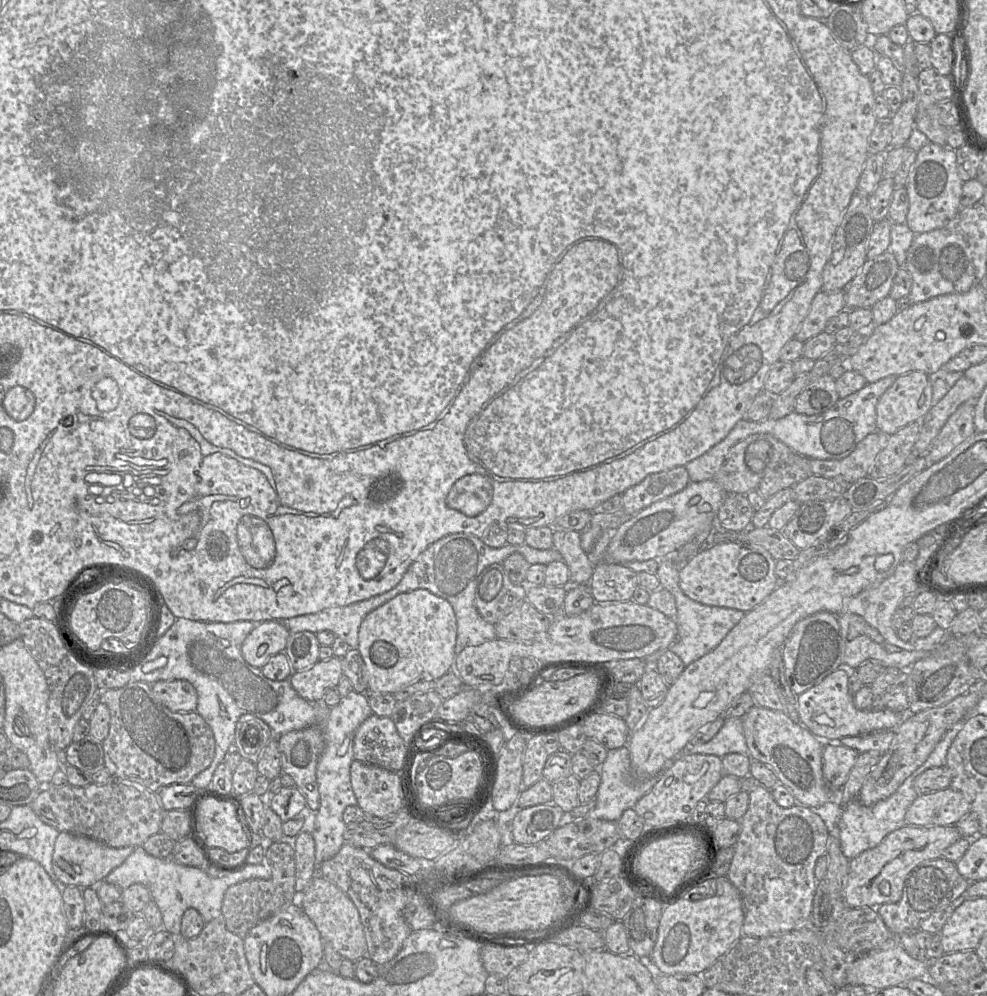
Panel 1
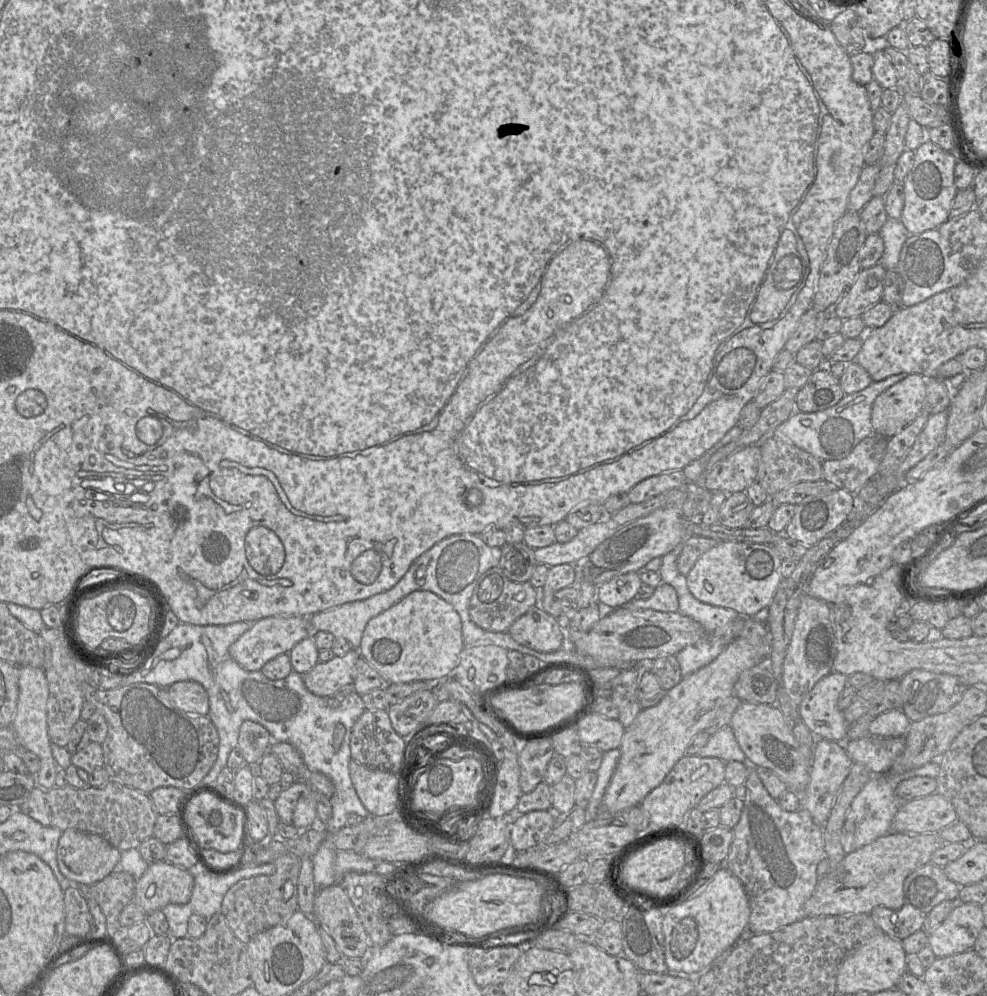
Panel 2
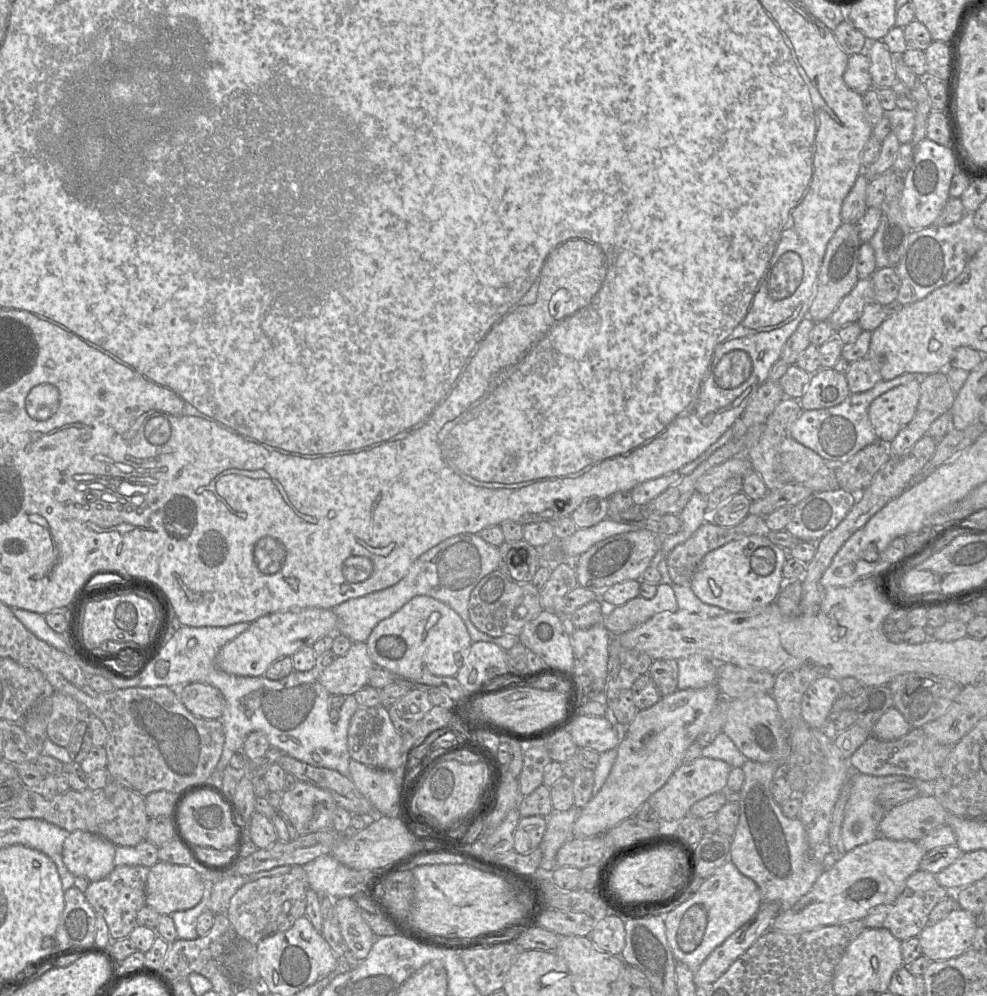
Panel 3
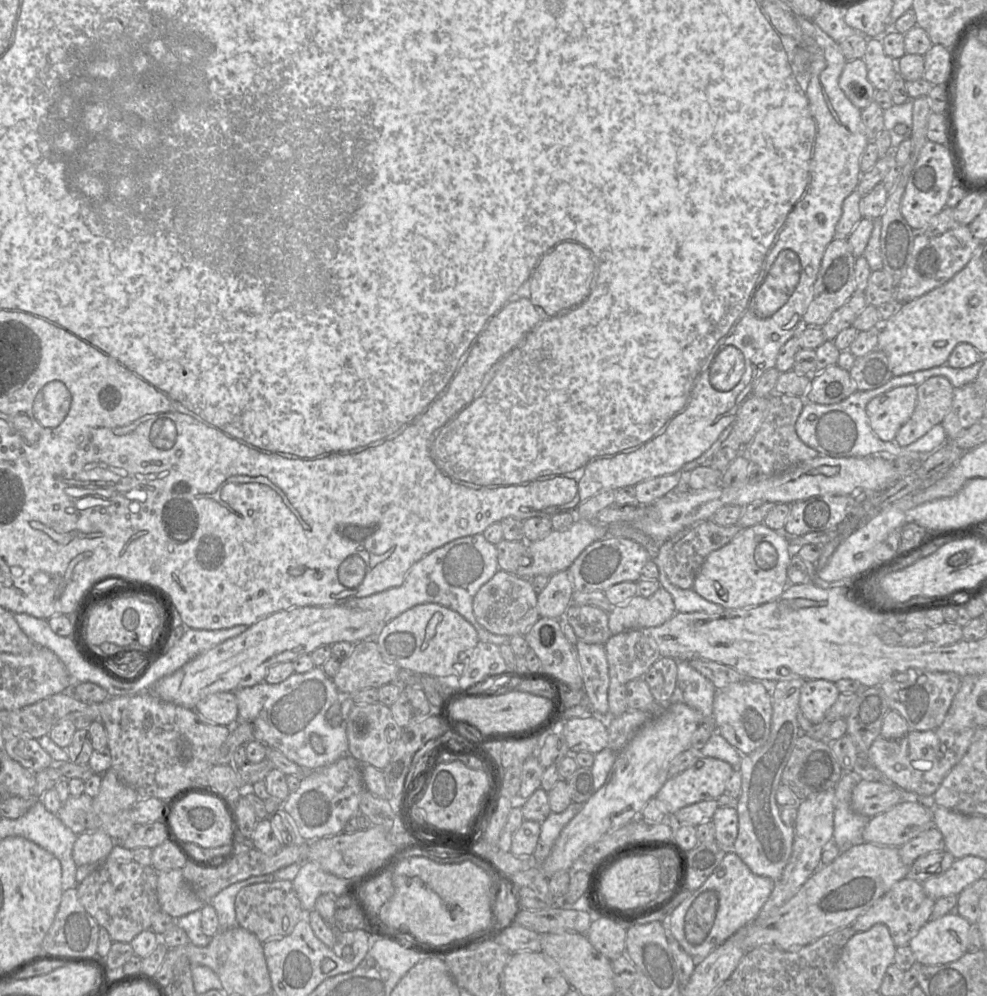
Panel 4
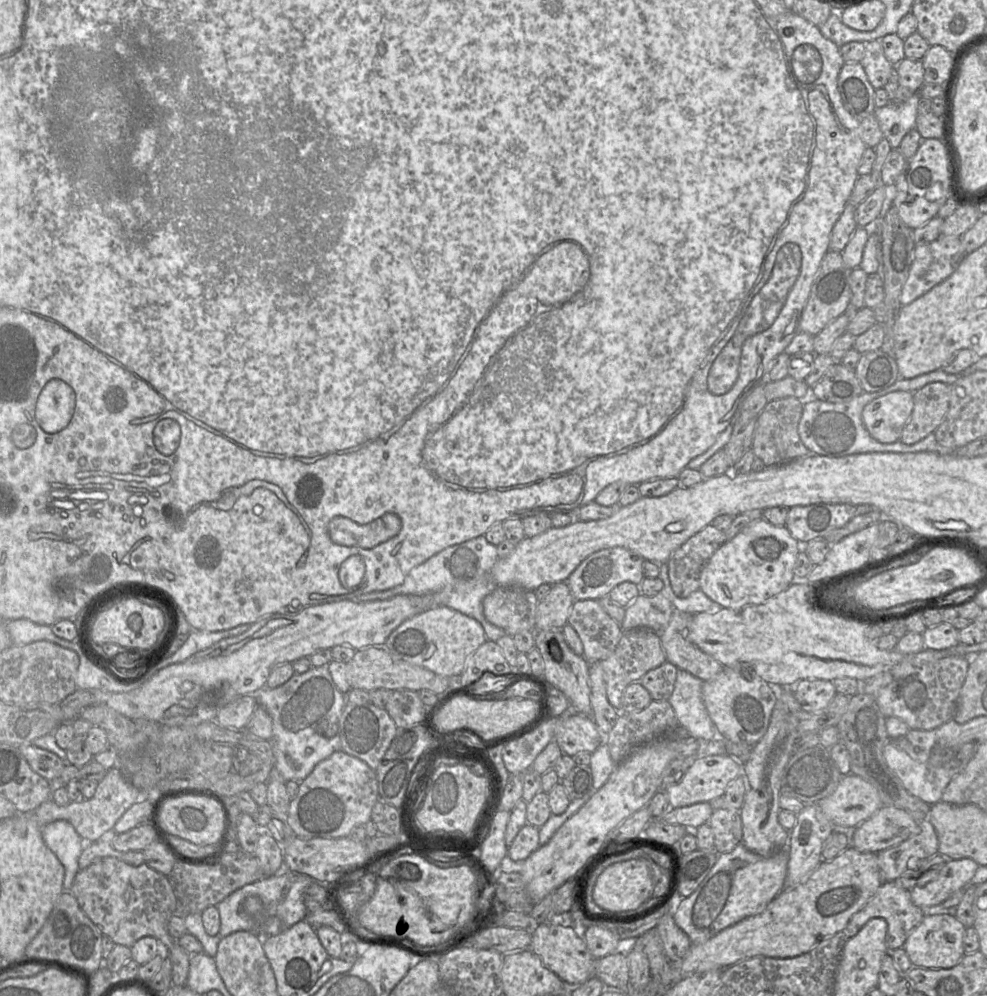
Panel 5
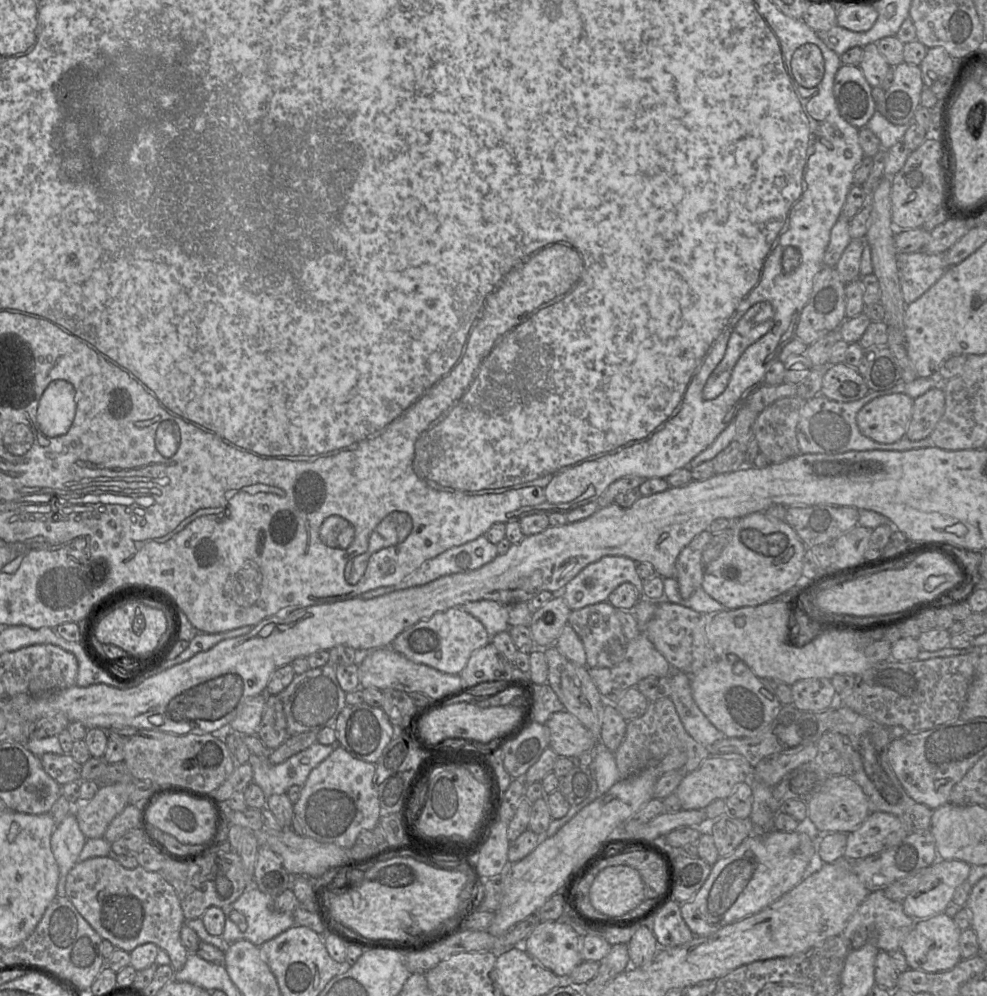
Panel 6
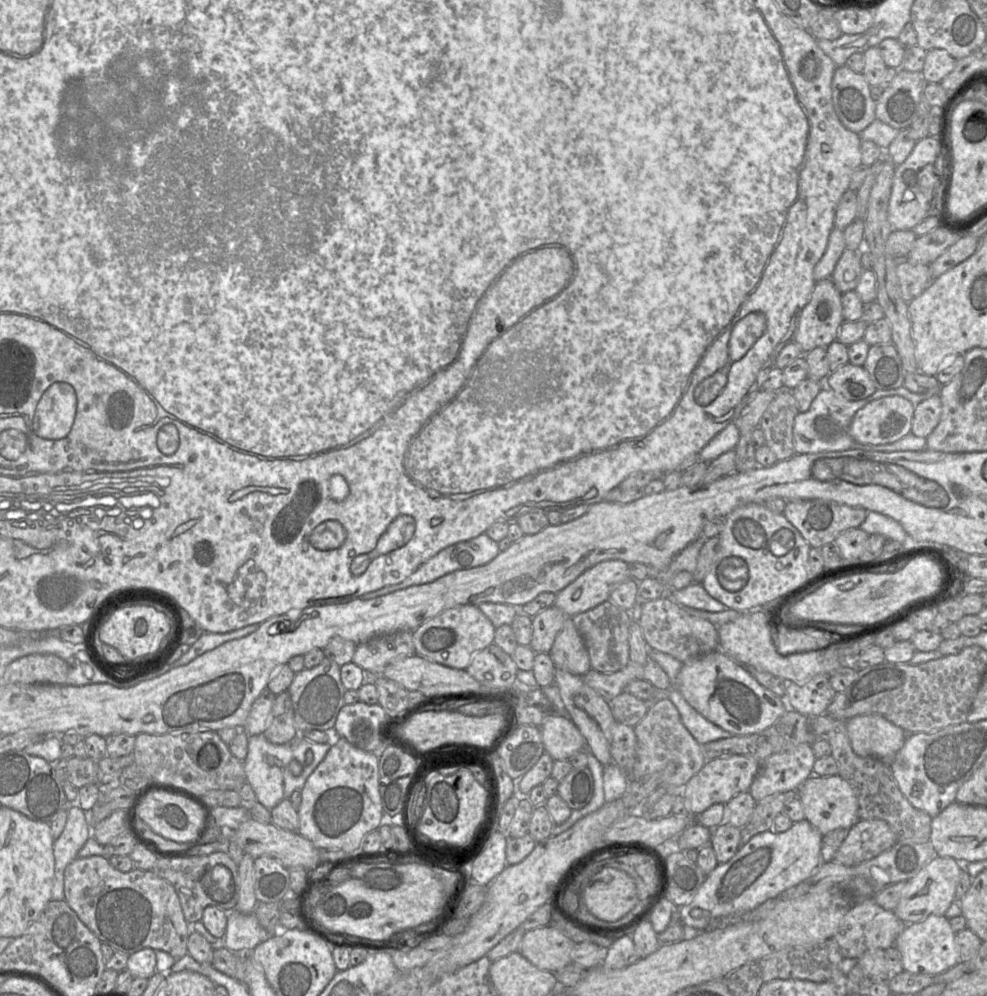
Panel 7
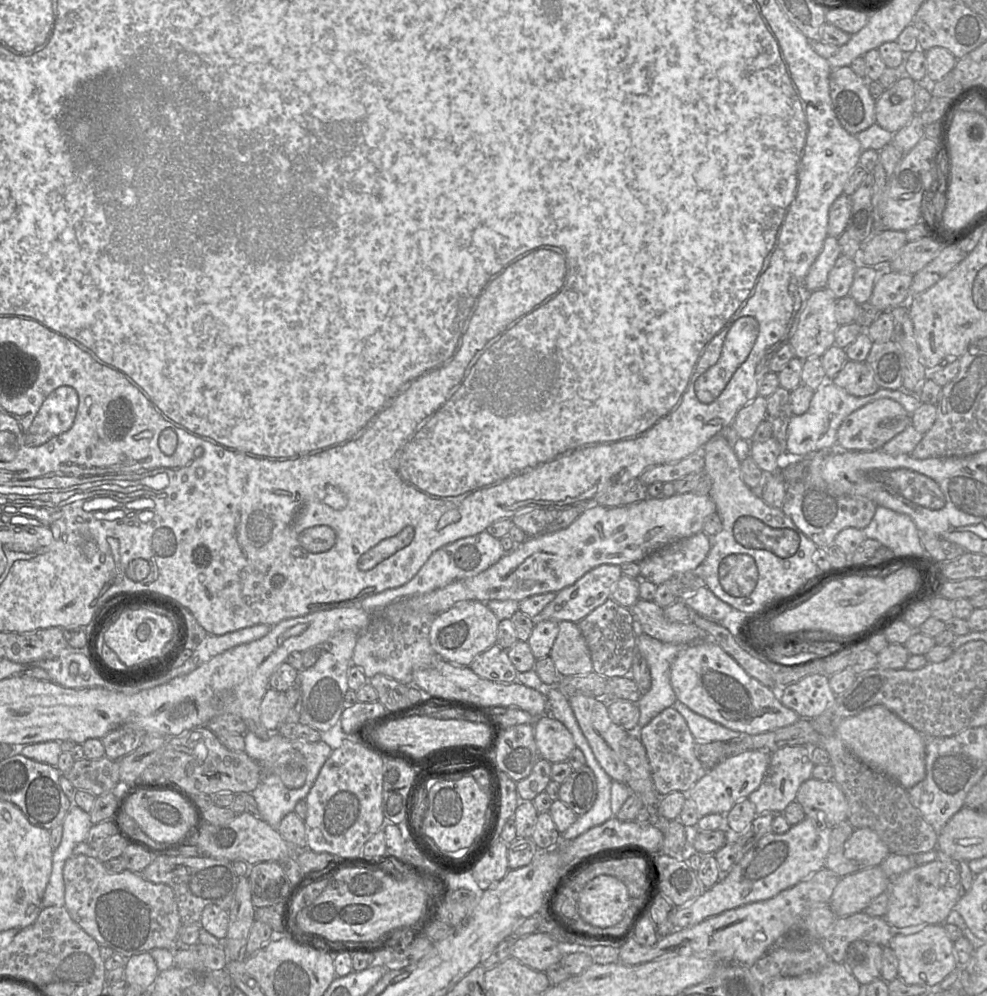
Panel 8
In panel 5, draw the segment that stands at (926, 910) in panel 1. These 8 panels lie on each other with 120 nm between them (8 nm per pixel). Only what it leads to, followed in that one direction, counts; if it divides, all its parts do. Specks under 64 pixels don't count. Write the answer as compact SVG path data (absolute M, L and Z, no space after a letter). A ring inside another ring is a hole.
M895 881L884 882L876 894L855 913L843 930L848 938L855 936L859 930L872 918L883 918L887 922L885 943L888 951L903 947L909 934L926 915L926 910L916 906L910 897L910 890L900 887Z

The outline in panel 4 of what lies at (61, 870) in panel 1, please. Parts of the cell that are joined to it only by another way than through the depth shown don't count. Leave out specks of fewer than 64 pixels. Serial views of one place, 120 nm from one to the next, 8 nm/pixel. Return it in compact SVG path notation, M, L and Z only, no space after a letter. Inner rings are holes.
M86 831L77 835L72 857L78 866L101 864L110 854L115 842L104 831Z

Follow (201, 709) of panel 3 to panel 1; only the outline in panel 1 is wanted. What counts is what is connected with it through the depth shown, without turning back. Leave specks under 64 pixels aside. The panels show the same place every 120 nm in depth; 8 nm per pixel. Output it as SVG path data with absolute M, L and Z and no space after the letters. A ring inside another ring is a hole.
M160 680L151 684L155 696L173 712L195 711L197 692L187 680Z

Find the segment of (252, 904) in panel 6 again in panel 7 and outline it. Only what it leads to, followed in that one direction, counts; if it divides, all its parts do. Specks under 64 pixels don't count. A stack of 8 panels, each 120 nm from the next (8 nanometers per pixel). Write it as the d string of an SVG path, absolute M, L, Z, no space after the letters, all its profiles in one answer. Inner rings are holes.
M237 910L228 913L223 945L235 953L250 953L258 944L274 936L263 928L255 913L243 914Z

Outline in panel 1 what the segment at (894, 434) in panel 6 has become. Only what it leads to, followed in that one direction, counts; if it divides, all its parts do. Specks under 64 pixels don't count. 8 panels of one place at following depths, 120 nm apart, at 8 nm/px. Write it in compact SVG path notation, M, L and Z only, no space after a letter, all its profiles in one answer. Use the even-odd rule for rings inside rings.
M922 371L897 376L895 382L880 397L876 407L877 430L890 436L913 422L920 422L932 407L932 382Z

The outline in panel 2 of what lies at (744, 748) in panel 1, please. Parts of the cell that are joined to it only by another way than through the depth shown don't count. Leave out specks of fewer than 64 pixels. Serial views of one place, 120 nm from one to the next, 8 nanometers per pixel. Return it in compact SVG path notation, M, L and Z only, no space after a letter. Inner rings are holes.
M726 725L712 736L696 754L698 757L718 758L724 763L737 761L748 764L730 725Z

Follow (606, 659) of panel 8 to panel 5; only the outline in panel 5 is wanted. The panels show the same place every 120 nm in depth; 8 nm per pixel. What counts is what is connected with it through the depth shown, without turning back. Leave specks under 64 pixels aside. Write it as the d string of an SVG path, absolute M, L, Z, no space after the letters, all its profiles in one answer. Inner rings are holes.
M575 600L567 623L576 631L583 644L583 657L590 664L609 657L615 650L622 635L622 628L611 618L598 600Z

